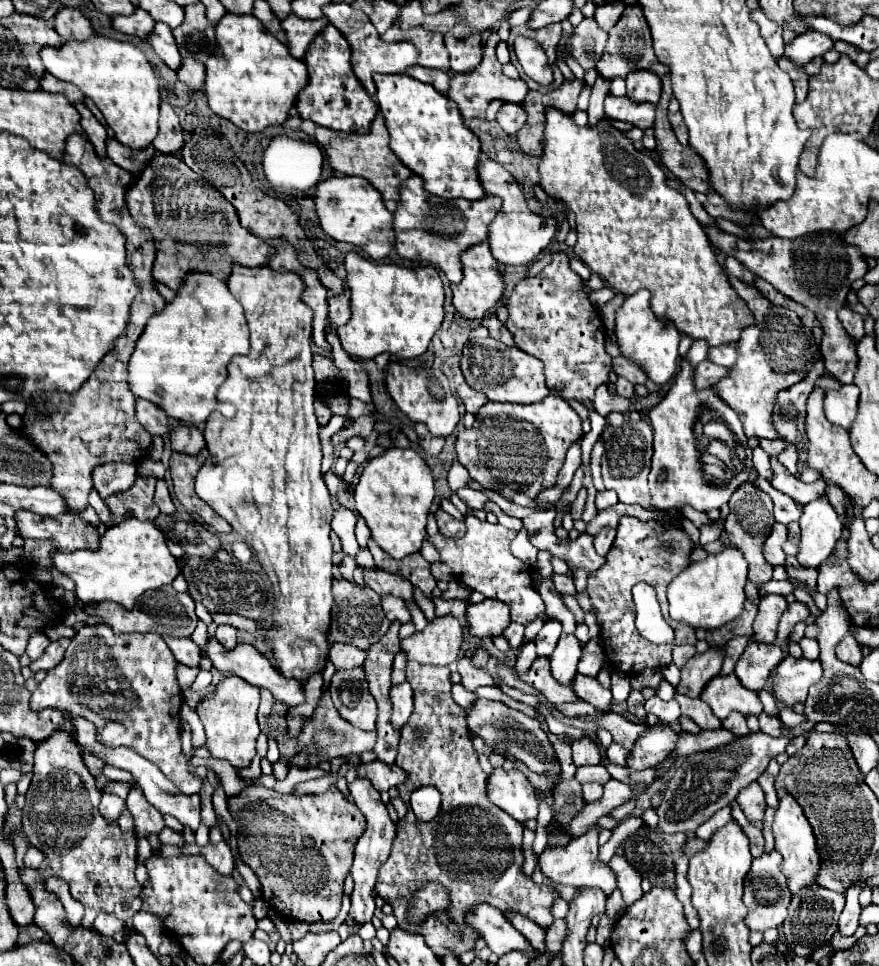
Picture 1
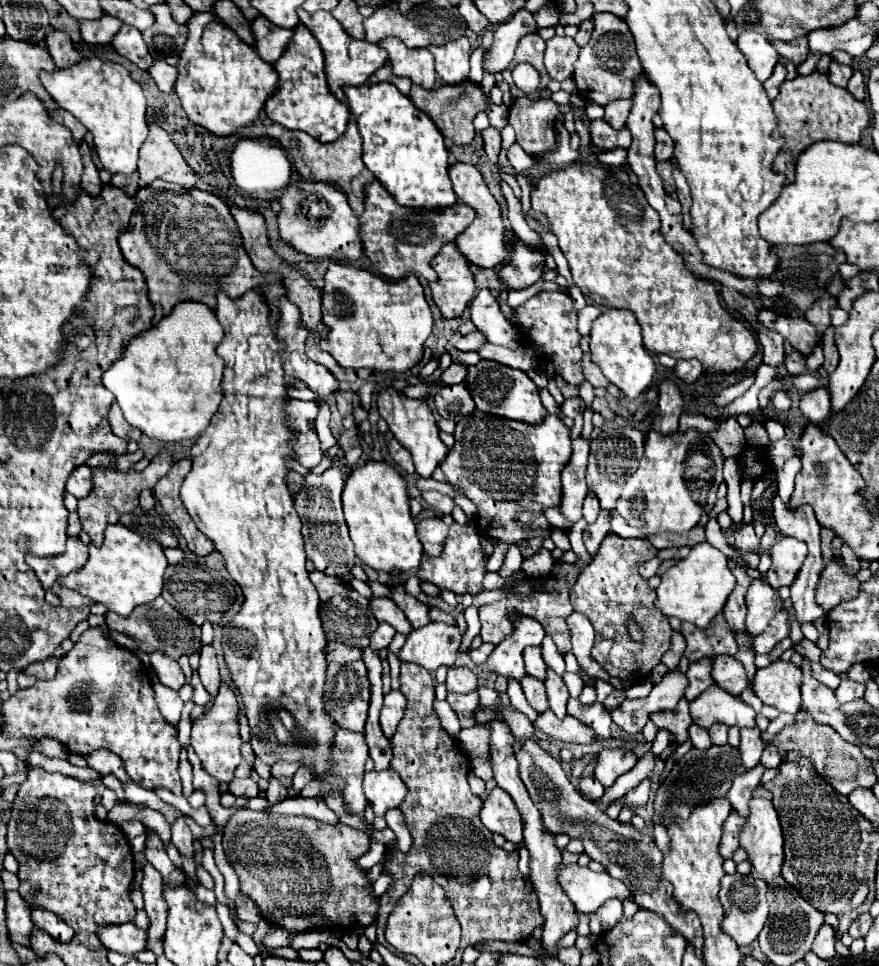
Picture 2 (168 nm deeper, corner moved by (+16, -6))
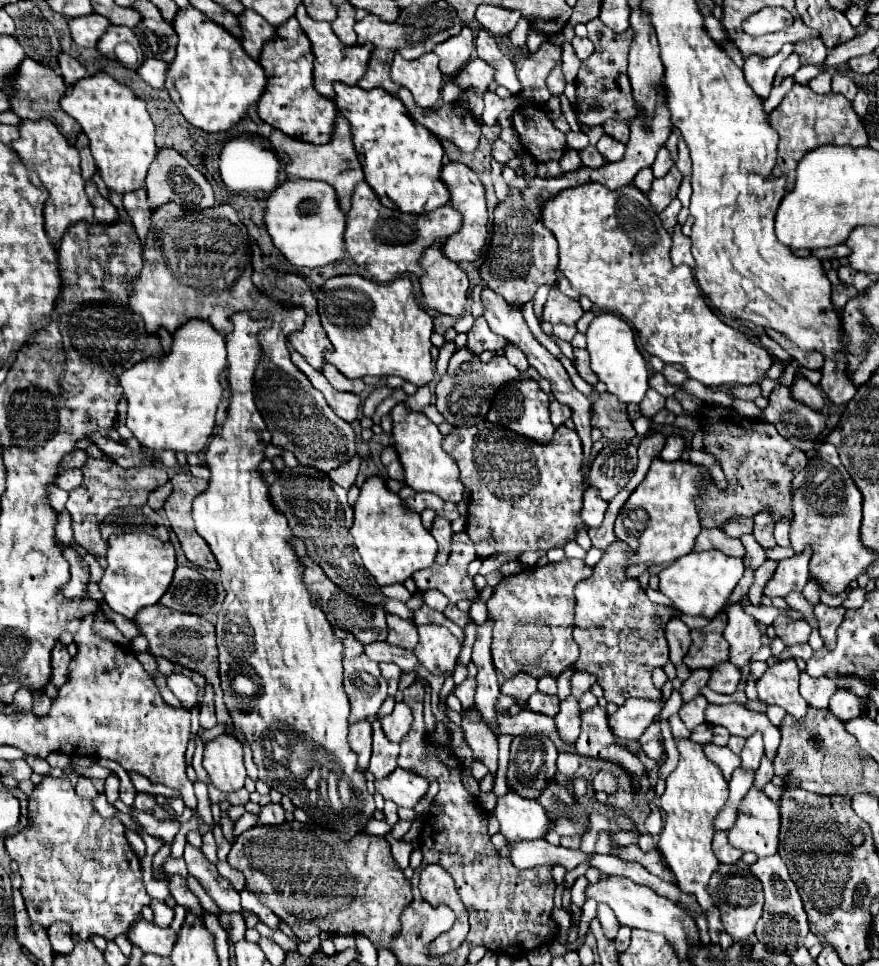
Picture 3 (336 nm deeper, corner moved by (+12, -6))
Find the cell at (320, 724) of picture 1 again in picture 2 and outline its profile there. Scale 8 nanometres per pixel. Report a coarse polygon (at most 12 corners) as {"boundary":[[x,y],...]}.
{"boundary":[[276,778],[270,780],[266,800],[276,804],[288,794]]}

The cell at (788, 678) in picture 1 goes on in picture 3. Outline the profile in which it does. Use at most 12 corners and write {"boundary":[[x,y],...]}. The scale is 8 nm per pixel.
{"boundary":[[792,658],[770,666],[756,682],[762,702],[804,720]]}

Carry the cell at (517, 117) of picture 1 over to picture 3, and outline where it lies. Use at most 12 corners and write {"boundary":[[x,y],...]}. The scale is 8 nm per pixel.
{"boundary":[[496,138],[492,156],[506,164],[506,160],[514,158],[512,148]]}

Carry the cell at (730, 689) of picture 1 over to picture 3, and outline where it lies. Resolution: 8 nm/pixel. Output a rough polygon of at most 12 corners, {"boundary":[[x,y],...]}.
{"boundary":[[708,704],[706,722],[748,738],[762,732],[768,758],[780,730],[768,716],[740,704]]}

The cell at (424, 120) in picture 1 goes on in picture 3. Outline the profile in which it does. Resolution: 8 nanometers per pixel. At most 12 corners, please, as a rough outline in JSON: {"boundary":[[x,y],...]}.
{"boundary":[[336,84],[384,206],[450,202],[444,148],[384,88]]}

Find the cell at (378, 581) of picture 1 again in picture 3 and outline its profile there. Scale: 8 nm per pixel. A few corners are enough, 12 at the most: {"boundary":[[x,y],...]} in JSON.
{"boundary":[[386,616],[388,642],[406,650],[418,644],[412,620]]}

